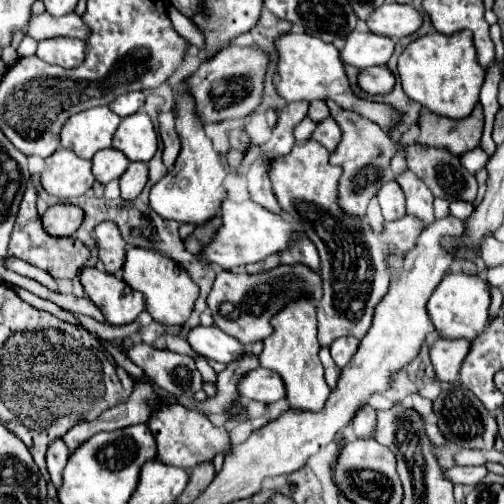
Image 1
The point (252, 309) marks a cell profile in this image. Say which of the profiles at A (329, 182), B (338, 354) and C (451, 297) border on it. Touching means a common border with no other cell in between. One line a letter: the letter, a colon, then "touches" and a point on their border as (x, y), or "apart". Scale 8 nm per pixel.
A: touches (321, 278)
B: apart
C: apart

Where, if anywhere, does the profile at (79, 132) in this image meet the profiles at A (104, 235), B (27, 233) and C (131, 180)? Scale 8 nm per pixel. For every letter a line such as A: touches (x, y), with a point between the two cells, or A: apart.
A: apart
B: apart
C: apart

